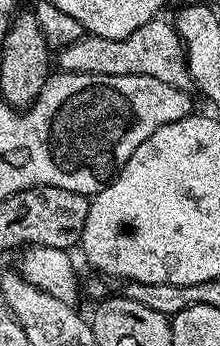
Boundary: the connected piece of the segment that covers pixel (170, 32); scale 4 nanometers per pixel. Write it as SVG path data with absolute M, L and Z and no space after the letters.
M164 16L150 19L138 32L130 32L122 40L106 40L97 34L85 33L77 42L69 46L59 47L56 62L65 74L101 74L102 76L154 76L154 80L162 80L162 84L170 84L179 90L191 91L193 89L192 77L188 71L188 61L184 55L184 46L175 25L168 22Z

